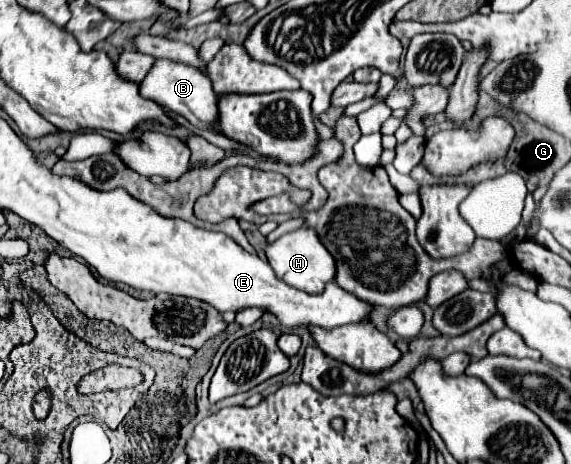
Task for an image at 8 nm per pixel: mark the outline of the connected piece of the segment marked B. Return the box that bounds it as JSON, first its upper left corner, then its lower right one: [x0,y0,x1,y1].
[140,58,218,130]

